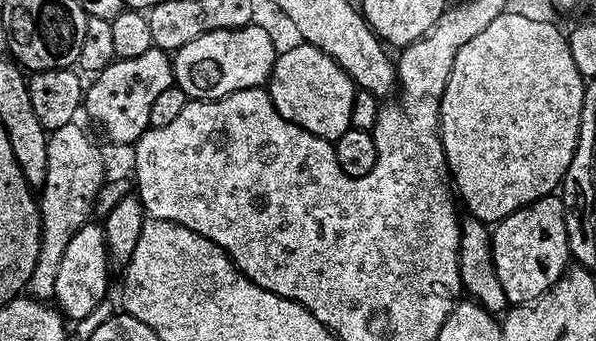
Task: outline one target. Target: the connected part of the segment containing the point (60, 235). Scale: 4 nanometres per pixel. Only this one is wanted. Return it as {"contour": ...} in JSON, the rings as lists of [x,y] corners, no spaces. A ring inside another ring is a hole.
{"contour":[[[74,121],[49,133],[47,177],[38,194],[41,242],[36,264],[27,284],[29,295],[43,302],[54,297],[57,271],[72,234],[87,223],[97,196],[105,187],[106,162],[101,150],[88,138],[81,123]]]}

